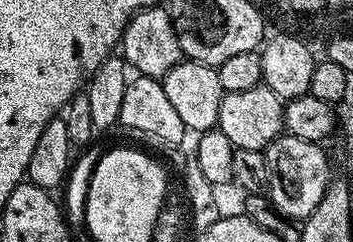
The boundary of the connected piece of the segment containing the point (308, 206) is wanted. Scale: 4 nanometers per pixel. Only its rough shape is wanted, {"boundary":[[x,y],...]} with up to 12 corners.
{"boundary":[[288,133],[265,148],[267,192],[303,221],[331,182],[321,143]]}

